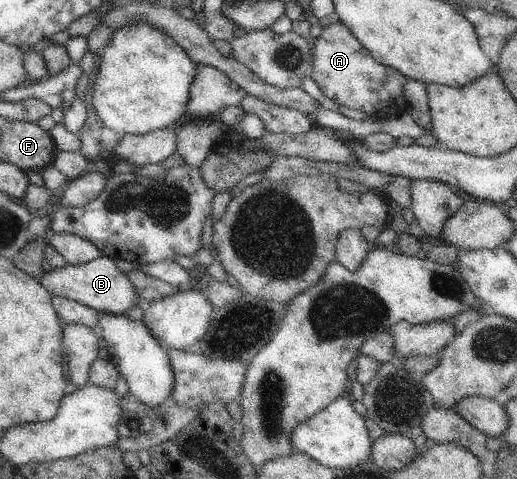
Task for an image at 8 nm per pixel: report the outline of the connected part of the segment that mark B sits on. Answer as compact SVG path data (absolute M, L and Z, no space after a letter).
M101 255L81 266L67 265L51 271L44 271L38 280L52 297L63 297L78 302L83 306L97 309L99 313L123 314L138 304L137 287L127 278L125 273L117 269L115 260L111 257Z

